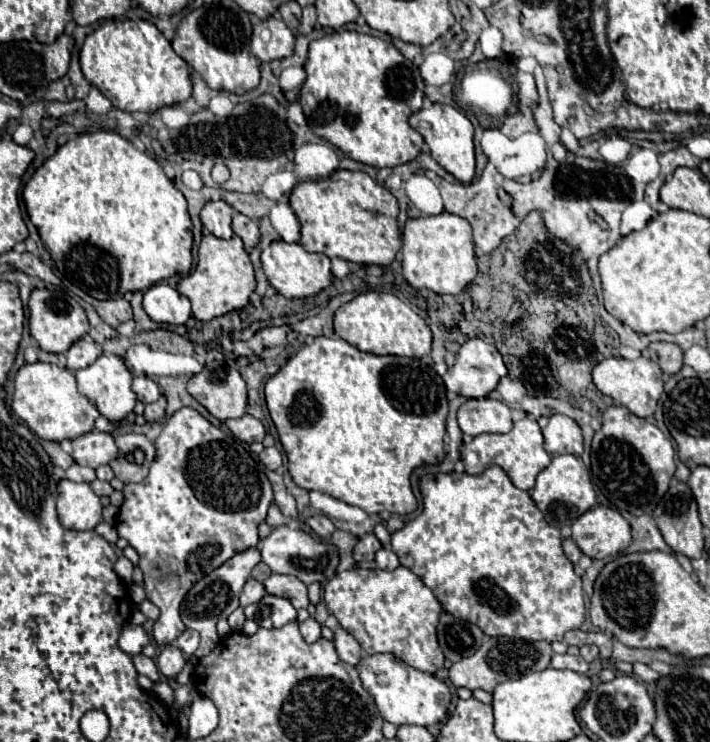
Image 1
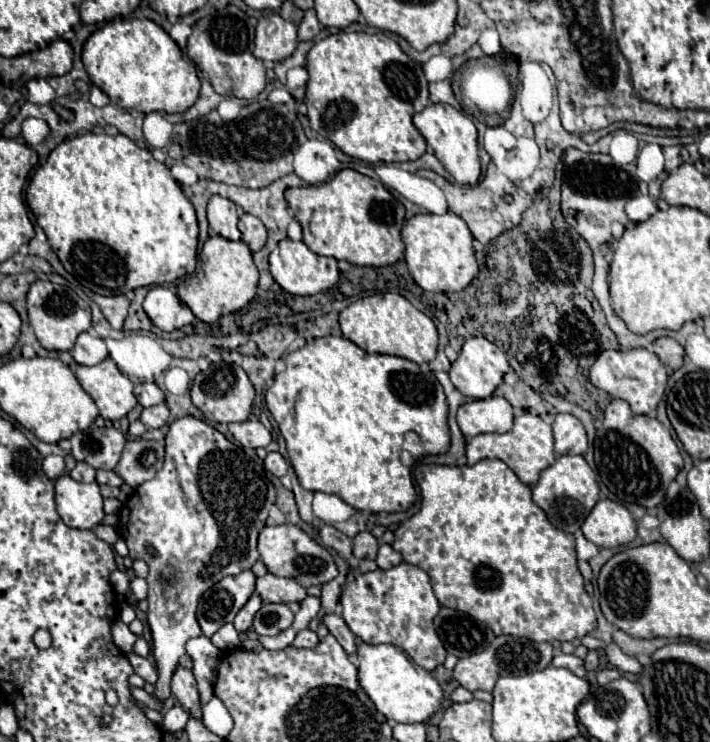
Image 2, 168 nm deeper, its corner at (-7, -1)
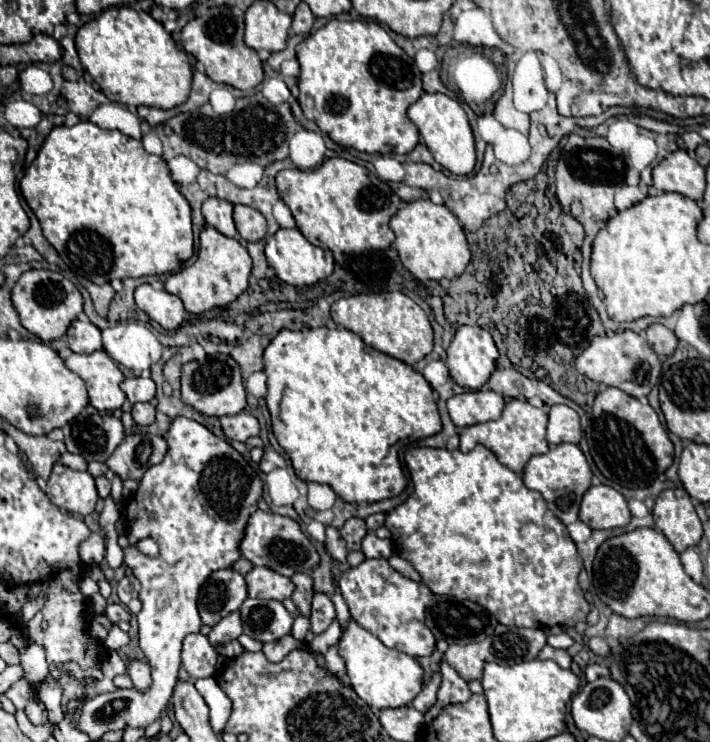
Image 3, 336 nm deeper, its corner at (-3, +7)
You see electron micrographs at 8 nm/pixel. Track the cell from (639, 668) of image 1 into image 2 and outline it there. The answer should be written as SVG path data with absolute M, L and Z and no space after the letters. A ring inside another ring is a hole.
M614 642L612 644L608 644L606 646L606 650L604 650L604 656L606 656L606 660L614 666L614 668L618 668L620 672L630 672L630 674L638 674L640 670L642 670L642 666L640 666L640 662L636 660L636 658L632 658L632 656L628 656L628 654L624 654Z

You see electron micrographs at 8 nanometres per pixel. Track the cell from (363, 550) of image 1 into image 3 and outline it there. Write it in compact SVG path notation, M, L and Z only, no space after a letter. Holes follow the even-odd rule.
M350 518L342 528L340 528L340 534L342 538L346 540L346 546L348 550L360 550L360 544L362 544L362 538L366 536L366 524L362 518Z

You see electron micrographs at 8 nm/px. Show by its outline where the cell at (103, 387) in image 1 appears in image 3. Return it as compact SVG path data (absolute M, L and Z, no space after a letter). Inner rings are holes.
M96 350L92 354L70 354L64 362L84 380L88 400L96 410L110 412L124 404L126 394L120 388L124 374L104 350Z

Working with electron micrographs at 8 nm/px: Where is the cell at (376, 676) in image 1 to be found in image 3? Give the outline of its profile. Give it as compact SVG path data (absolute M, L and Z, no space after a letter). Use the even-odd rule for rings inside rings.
M350 620L348 630L338 640L340 654L346 660L346 674L356 694L372 708L400 708L408 706L424 688L424 670L416 658L406 652L384 646L374 634Z

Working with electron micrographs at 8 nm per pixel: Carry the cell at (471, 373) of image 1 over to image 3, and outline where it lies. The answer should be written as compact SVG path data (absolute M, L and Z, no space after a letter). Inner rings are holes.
M460 326L446 354L454 382L470 390L480 390L488 382L498 360L492 334L480 326Z

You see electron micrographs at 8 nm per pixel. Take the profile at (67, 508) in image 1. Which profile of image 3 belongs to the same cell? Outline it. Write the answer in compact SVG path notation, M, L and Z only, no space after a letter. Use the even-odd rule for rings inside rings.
M56 464L52 470L46 482L46 496L54 506L78 516L92 514L98 500L94 478L88 472L76 472L64 464Z

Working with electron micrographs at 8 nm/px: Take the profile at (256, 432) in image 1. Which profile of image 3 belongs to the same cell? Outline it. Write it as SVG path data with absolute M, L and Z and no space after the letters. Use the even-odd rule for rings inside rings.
M238 412L234 416L222 416L220 424L222 424L224 434L228 438L232 438L232 440L246 442L250 436L258 436L260 434L258 420L252 414L248 414L248 412Z

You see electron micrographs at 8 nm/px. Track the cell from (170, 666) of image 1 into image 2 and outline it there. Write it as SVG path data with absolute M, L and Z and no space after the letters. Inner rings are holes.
M178 666L170 684L172 684L172 694L176 696L176 700L180 702L180 706L192 718L202 720L202 702L200 702L200 694L198 694L198 688L196 688L194 674L190 670Z

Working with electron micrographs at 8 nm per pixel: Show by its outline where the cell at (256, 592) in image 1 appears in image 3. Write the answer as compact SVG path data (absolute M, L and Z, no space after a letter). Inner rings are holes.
M232 612L228 614L226 618L222 618L214 628L212 632L208 634L208 640L212 646L220 644L220 640L232 640L232 638L238 638L242 634L242 620L240 620L240 612Z

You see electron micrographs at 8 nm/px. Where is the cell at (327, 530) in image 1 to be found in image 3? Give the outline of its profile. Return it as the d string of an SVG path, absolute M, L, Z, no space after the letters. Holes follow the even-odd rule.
M326 526L326 548L328 548L328 552L330 552L330 556L334 560L346 562L346 554L348 554L346 542L342 540L340 532L336 528L332 528L332 526Z

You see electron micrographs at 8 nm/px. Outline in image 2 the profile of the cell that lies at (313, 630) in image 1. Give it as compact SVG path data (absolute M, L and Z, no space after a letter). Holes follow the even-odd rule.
M302 630L302 632L296 634L292 646L294 646L294 648L314 648L318 642L320 642L320 640L318 640L318 636L316 636L312 630Z

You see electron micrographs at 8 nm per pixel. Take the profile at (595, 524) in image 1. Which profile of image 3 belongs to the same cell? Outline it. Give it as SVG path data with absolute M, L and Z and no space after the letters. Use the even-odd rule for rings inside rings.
M592 486L580 504L580 520L592 530L624 528L630 522L630 510L620 492L612 486Z

